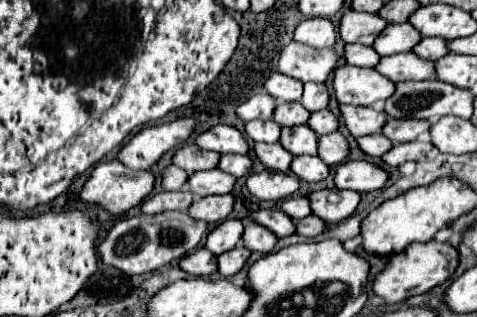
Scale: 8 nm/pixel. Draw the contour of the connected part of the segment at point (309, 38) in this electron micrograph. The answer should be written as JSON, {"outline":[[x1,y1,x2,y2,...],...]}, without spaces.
{"outline":[[306,19,296,27,294,41,316,49,326,49,326,47,334,47,336,31,328,19]]}

